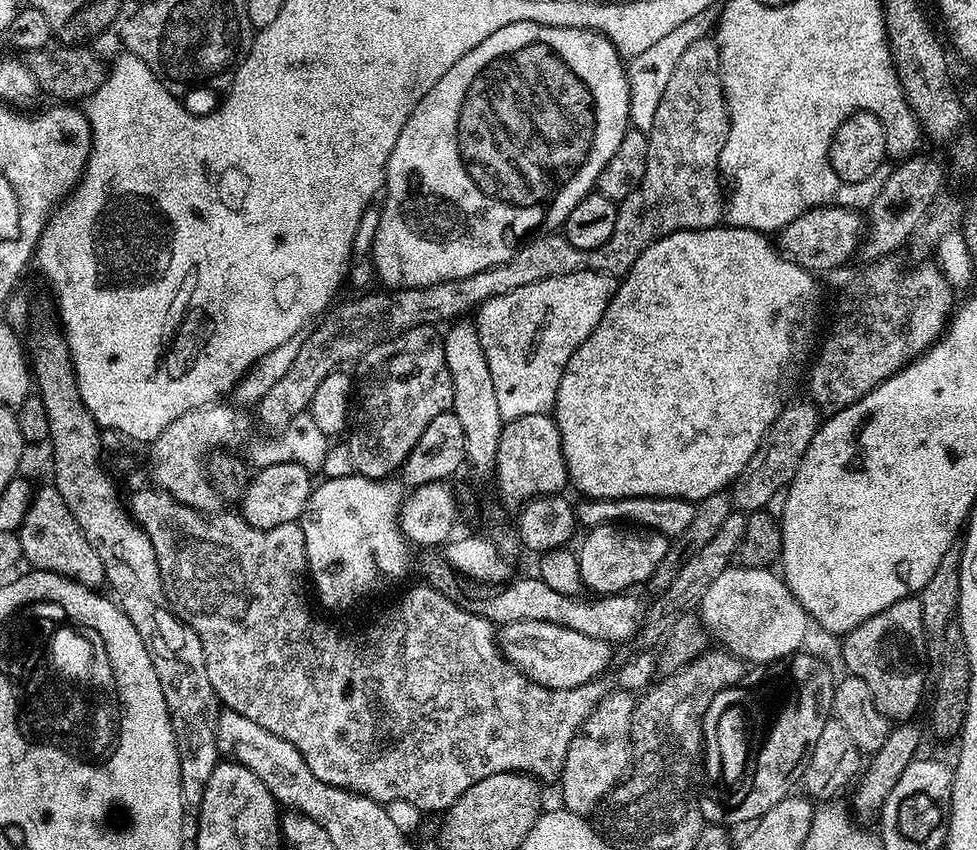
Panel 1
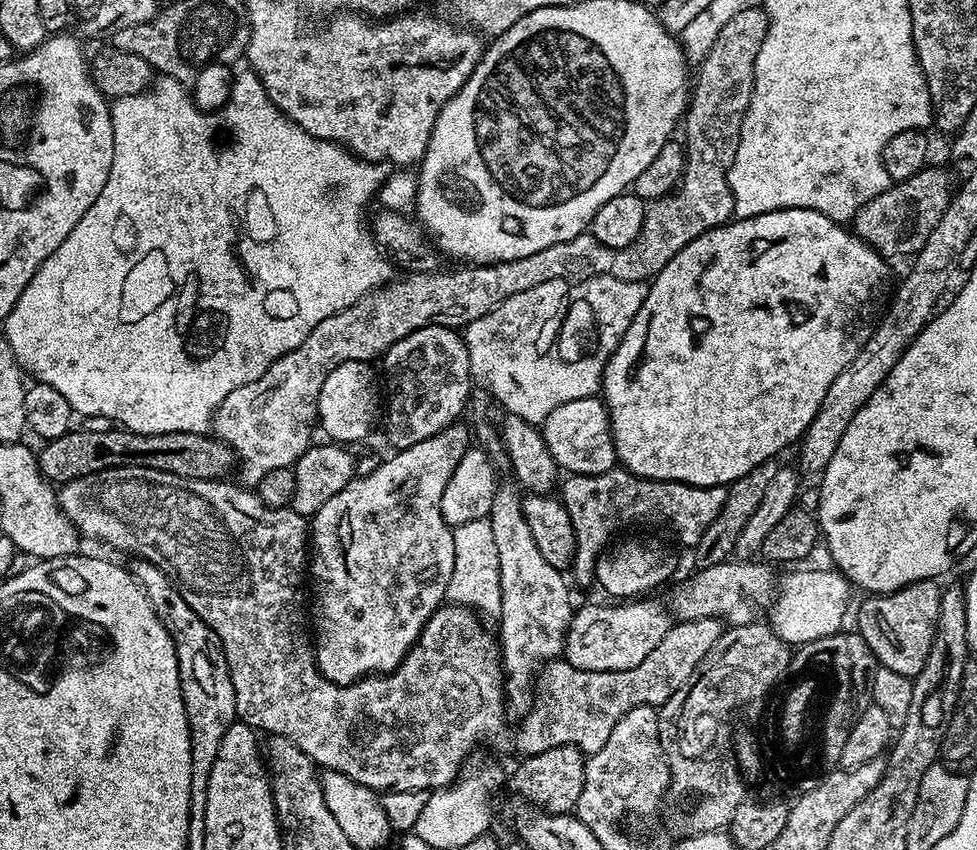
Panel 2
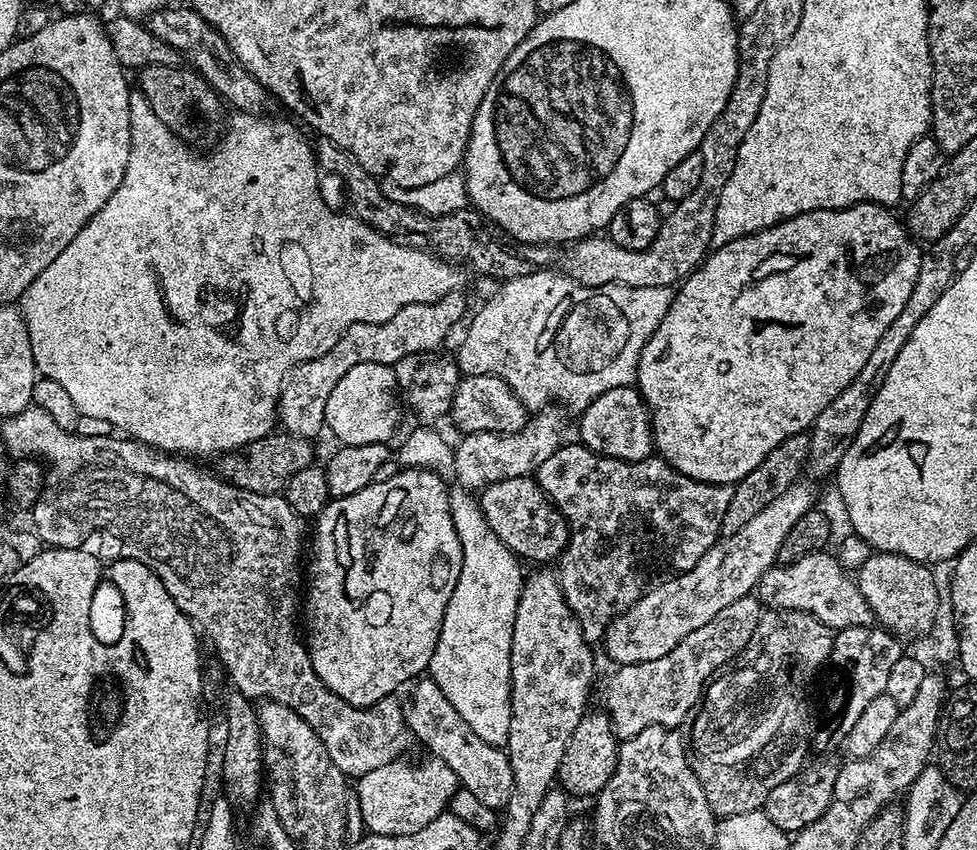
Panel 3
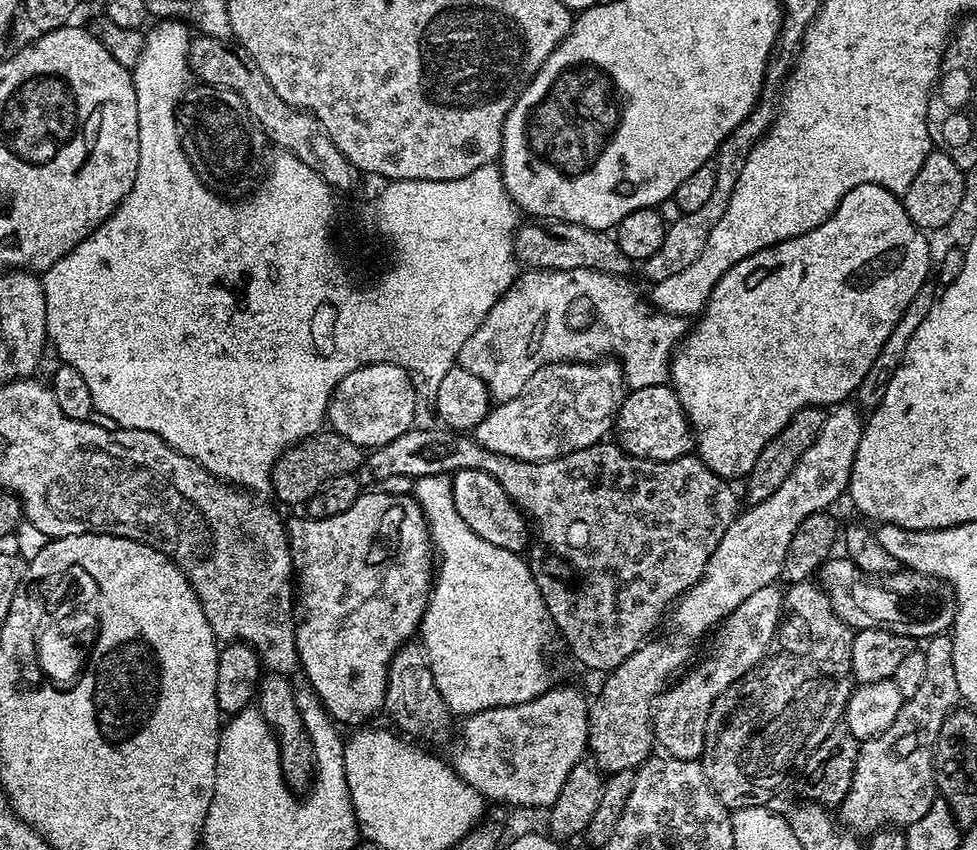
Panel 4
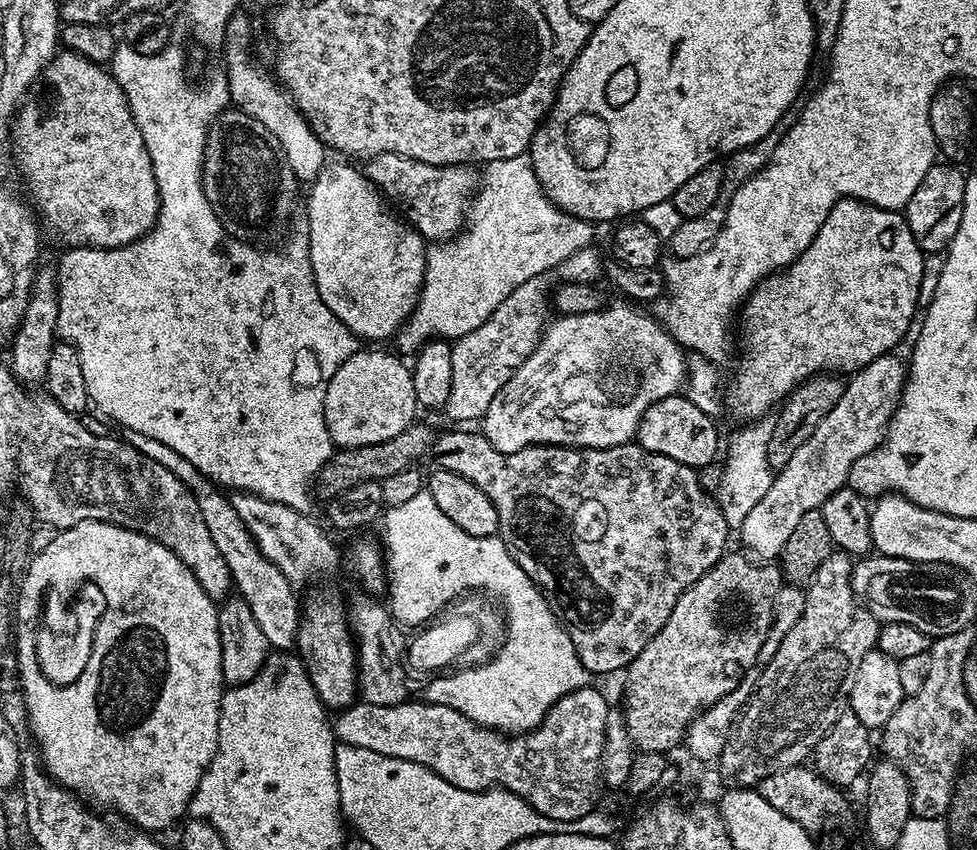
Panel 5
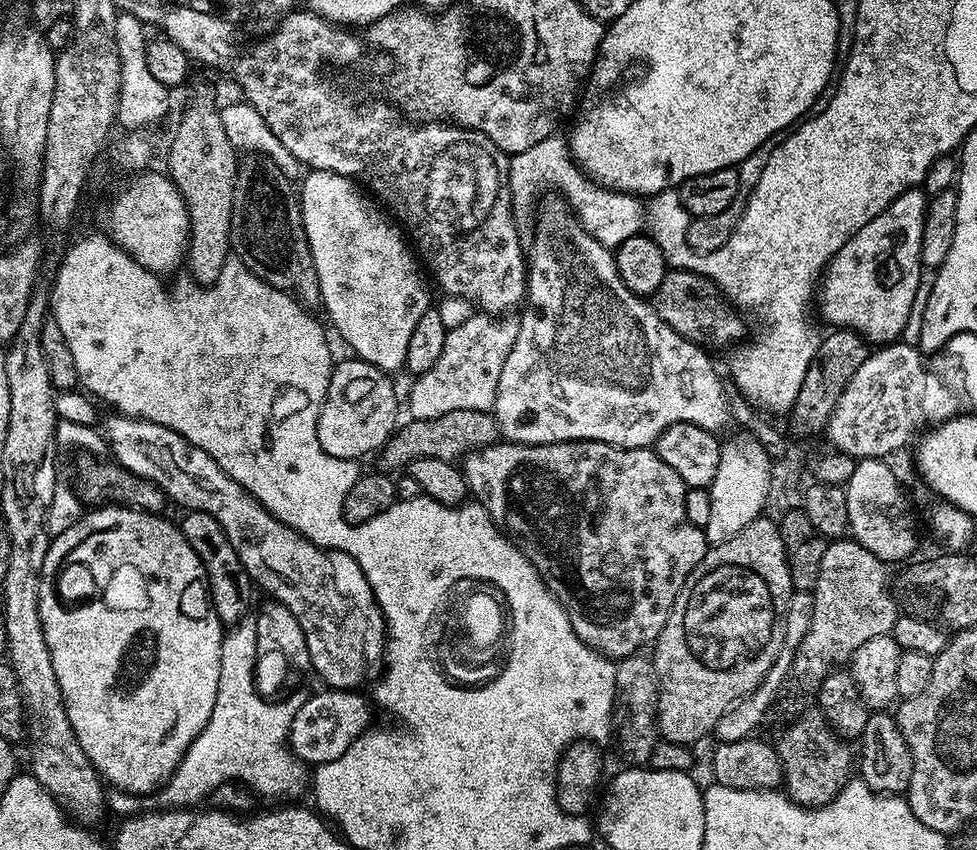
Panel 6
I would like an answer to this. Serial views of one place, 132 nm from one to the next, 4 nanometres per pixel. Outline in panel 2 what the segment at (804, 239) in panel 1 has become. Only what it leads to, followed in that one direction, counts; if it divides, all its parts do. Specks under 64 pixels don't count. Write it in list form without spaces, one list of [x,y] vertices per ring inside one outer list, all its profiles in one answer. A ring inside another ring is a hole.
[[[925,166],[909,180],[893,183],[878,198],[870,198],[854,217],[854,231],[860,239],[867,242],[875,252],[885,258],[892,256],[915,257],[926,246],[926,238],[934,234],[934,226],[946,214],[948,203],[954,195],[952,180],[940,168]]]

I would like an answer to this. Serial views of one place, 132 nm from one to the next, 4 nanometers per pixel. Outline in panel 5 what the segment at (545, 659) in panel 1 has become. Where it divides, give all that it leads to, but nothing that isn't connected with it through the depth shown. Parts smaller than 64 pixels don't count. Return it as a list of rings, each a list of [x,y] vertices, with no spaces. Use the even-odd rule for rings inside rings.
[[[896,354],[879,356],[865,368],[851,373],[842,398],[838,398],[838,406],[818,422],[818,430],[798,446],[794,458],[773,475],[770,490],[766,490],[762,502],[746,514],[746,522],[738,529],[743,547],[753,557],[764,562],[775,561],[804,515],[819,510],[830,494],[847,485],[854,462],[873,452],[883,440],[900,401],[905,379],[905,361],[900,361]]]

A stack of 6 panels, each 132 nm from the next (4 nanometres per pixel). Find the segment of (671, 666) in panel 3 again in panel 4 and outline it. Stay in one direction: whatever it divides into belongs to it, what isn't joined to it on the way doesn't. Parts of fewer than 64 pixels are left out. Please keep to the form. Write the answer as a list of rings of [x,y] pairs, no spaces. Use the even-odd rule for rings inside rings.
[[[779,583],[762,586],[762,590],[750,594],[750,598],[724,617],[715,629],[716,637],[712,640],[708,657],[701,664],[693,663],[657,696],[652,714],[652,731],[655,743],[659,747],[661,744],[664,747],[661,749],[667,755],[675,760],[700,760],[703,757],[708,715],[716,705],[716,699],[736,681],[743,680],[744,675],[751,672],[768,652],[785,613],[784,594],[785,589]]]

